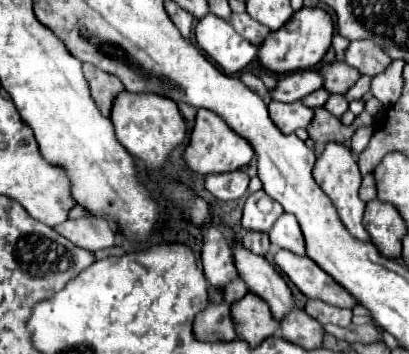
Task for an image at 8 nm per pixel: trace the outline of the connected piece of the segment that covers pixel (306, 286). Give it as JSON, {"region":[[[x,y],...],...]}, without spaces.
{"region":[[[278,249],[274,255],[274,263],[288,275],[288,279],[308,297],[308,299],[322,299],[336,307],[352,309],[356,299],[348,297],[328,273],[324,273],[310,257],[294,255],[292,251]]]}

